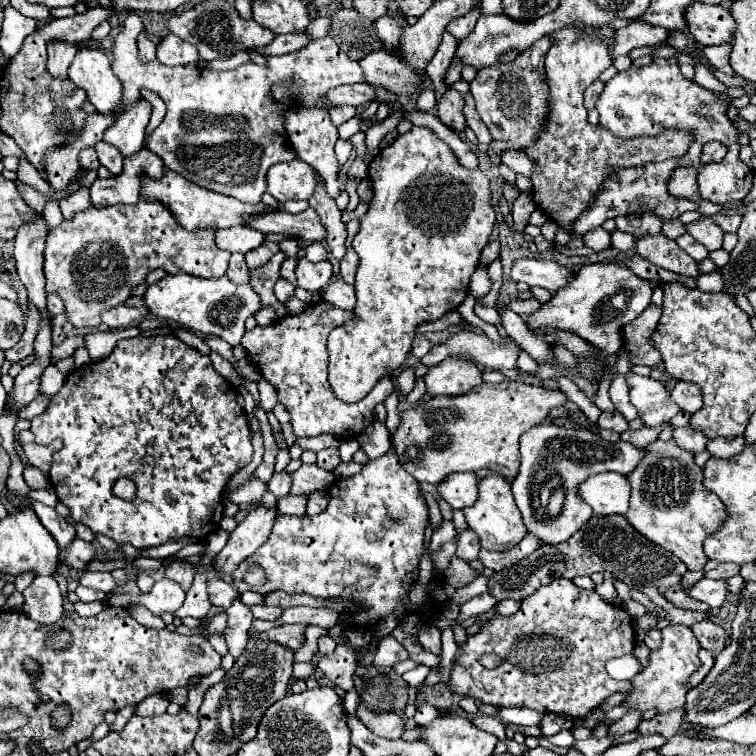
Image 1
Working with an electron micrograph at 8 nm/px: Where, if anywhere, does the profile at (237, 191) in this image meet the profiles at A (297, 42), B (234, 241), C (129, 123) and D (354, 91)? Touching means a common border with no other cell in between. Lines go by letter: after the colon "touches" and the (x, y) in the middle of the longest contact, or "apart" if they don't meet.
A: touches (290, 51)
B: apart
C: touches (118, 117)
D: touches (342, 86)

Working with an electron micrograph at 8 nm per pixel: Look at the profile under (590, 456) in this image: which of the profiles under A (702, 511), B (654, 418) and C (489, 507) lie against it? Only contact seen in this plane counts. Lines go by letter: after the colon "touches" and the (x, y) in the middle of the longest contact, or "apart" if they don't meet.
A: touches (639, 462)
B: apart
C: touches (517, 507)

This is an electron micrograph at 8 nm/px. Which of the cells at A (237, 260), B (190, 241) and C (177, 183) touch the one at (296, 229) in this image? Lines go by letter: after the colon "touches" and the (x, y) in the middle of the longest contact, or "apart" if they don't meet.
A: apart
B: apart
C: touches (256, 214)

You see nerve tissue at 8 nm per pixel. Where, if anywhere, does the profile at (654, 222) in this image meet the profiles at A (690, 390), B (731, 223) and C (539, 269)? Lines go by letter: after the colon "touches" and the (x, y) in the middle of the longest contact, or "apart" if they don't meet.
A: apart
B: apart
C: apart

